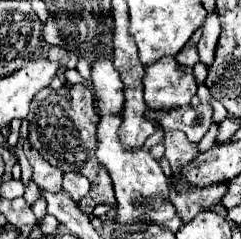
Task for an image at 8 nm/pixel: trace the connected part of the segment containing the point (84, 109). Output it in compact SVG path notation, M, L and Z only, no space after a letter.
M76 84L72 88L62 86L60 90L52 90L50 86L40 90L30 106L30 144L40 152L44 160L62 172L78 172L90 180L90 192L78 202L84 214L92 214L98 204L116 204L112 182L108 172L96 162L96 104L94 94L88 86Z

